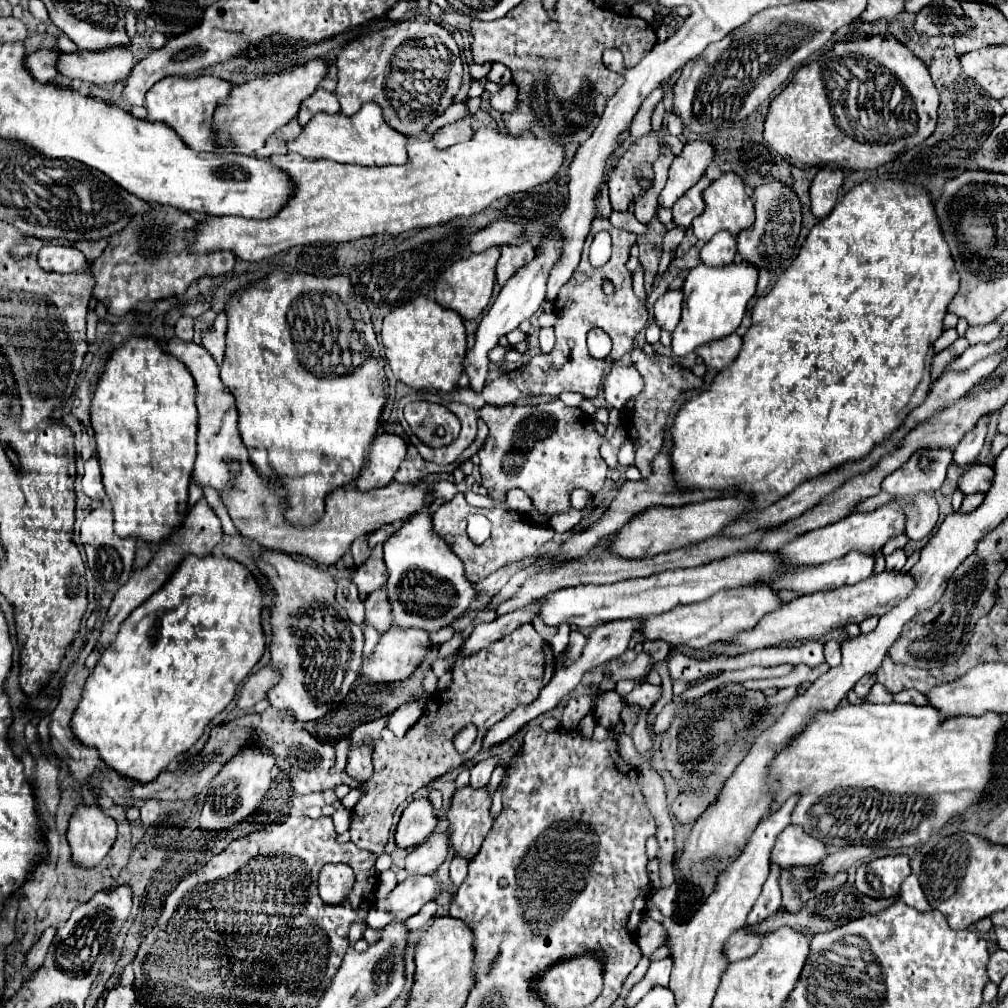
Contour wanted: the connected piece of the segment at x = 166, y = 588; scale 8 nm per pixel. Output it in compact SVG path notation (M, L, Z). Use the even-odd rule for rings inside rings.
M209 555L205 559L199 557L185 557L185 561L179 565L179 569L171 575L171 579L167 581L167 585L163 585L163 589L159 589L159 593L155 593L151 599L147 599L143 605L139 605L119 627L119 633L115 637L115 641L111 641L111 645L101 653L93 673L85 679L83 685L83 697L75 709L75 715L71 719L71 727L73 727L73 735L79 739L79 743L87 745L87 747L95 747L99 751L99 757L103 757L105 765L115 769L119 775L133 779L133 781L141 781L141 783L149 783L153 781L163 769L167 769L167 765L181 753L187 753L195 741L203 735L205 727L209 725L209 721L219 715L235 697L237 693L237 685L249 675L249 671L257 665L257 661L261 659L263 651L265 651L265 635L261 631L261 601L263 601L263 591L257 585L257 581L253 579L253 575L237 561L227 559L227 557L217 557L217 555Z

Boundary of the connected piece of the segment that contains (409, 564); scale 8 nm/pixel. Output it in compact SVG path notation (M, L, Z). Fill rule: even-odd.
M431 489L427 491L421 510L411 515L385 543L385 565L389 569L387 591L393 607L395 625L407 629L417 627L425 631L439 631L453 623L475 601L475 589L463 577L463 563L449 545L433 531L431 503L435 501Z

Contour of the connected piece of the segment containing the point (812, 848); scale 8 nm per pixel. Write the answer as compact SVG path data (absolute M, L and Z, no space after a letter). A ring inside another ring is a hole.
M789 825L779 833L775 849L771 849L771 863L789 869L795 865L815 865L827 857L825 843L809 837L801 827Z

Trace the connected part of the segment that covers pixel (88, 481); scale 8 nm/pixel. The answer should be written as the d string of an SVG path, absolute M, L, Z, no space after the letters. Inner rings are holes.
M91 457L91 459L85 463L85 473L83 473L81 485L83 485L83 491L85 491L91 499L103 501L103 499L107 497L105 487L103 487L103 481L101 481L101 469L99 469L97 457Z

